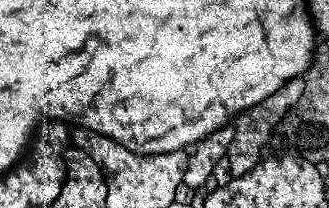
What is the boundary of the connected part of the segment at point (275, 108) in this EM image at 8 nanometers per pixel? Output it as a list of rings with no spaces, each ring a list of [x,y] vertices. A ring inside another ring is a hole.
[[[298,76],[294,80],[290,80],[288,84],[284,84],[278,92],[274,92],[272,96],[268,96],[266,100],[258,102],[256,106],[244,110],[238,114],[238,118],[234,118],[234,128],[236,128],[236,134],[234,138],[230,140],[228,144],[228,158],[230,158],[230,168],[232,168],[232,176],[238,178],[242,176],[244,172],[248,172],[250,168],[254,168],[260,160],[260,146],[264,146],[268,140],[270,140],[270,130],[280,122],[280,118],[284,116],[286,108],[290,108],[292,104],[298,102],[300,94],[304,90],[304,80]]]

